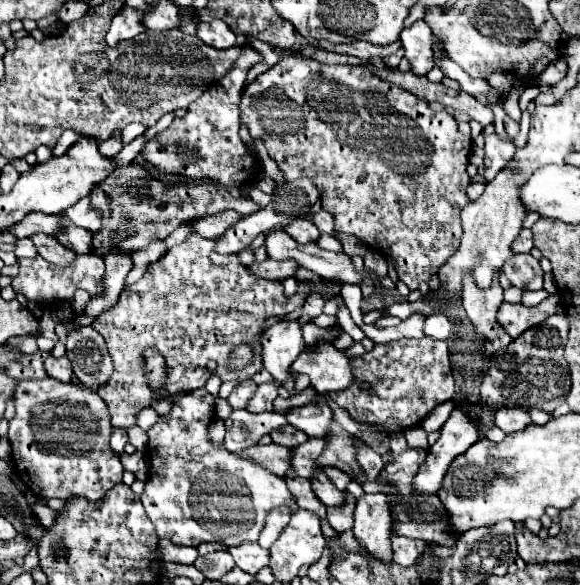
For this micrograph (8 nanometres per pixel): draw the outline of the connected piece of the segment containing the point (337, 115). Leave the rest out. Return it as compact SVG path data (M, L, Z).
M288 56L288 58L282 58L268 72L260 74L246 88L242 102L240 102L240 120L250 128L252 138L262 138L266 142L268 154L278 164L278 168L284 172L284 178L288 182L298 180L298 178L310 178L312 182L316 182L316 186L320 190L320 198L322 198L322 210L326 210L334 216L336 230L344 232L344 234L352 234L352 236L360 238L368 248L376 248L382 254L386 254L394 262L400 280L410 290L416 290L420 282L428 282L430 276L436 274L440 270L440 266L460 246L460 236L462 236L460 210L468 204L466 186L470 184L470 178L466 174L466 166L468 166L468 156L472 150L472 140L470 140L470 136L460 134L458 124L452 114L434 112L426 100L410 94L408 90L404 90L400 86L388 84L386 80L382 80L376 74L372 74L370 70L366 70L366 66L326 66L316 60Z

